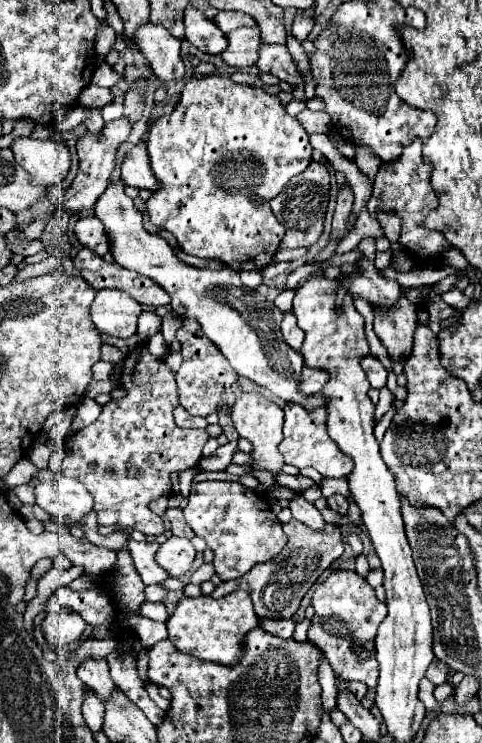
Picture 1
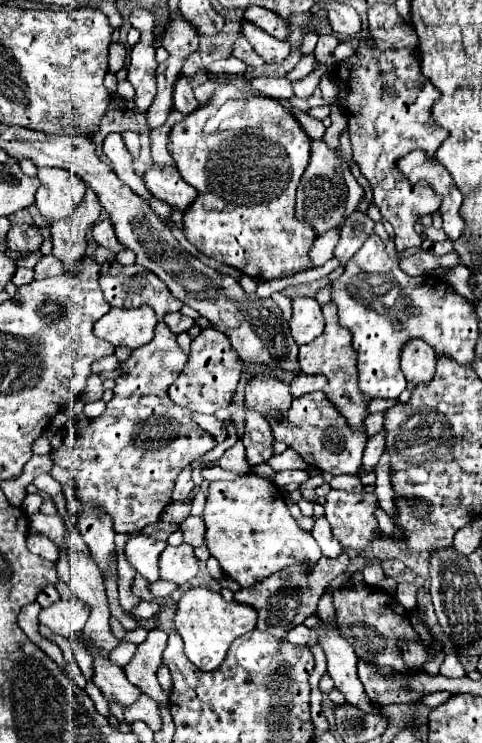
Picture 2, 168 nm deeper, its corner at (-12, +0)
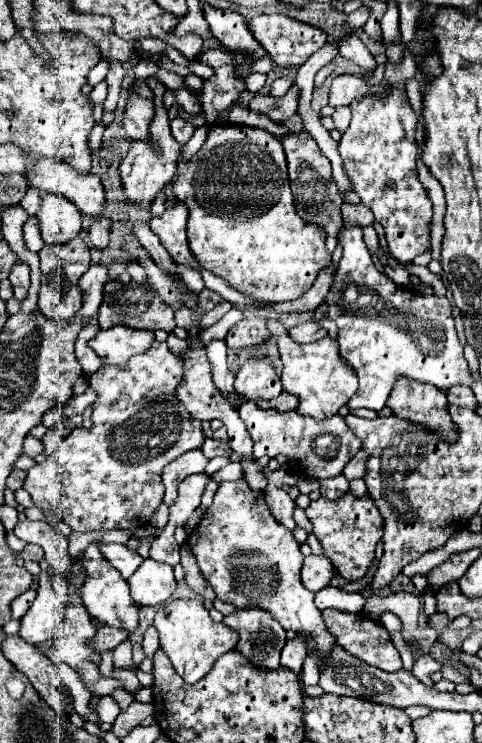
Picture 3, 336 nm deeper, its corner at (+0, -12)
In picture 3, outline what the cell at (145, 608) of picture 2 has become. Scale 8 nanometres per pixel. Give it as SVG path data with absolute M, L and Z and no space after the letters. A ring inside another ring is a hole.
M102 626L96 636L92 638L92 646L98 648L100 652L104 652L106 648L116 648L122 640L126 640L128 636L124 636L124 632L120 632L120 628L108 628Z

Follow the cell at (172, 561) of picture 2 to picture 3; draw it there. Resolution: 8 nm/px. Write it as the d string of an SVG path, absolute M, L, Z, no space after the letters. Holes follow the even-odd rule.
M146 558L140 568L128 578L132 600L140 606L166 602L176 590L176 578L170 564L160 564Z

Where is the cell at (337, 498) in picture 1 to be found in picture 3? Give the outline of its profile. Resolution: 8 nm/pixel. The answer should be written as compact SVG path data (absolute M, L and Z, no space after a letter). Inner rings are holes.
M336 476L330 480L322 480L320 482L320 492L326 500L338 500L340 496L344 496L348 492L348 480L344 476Z

